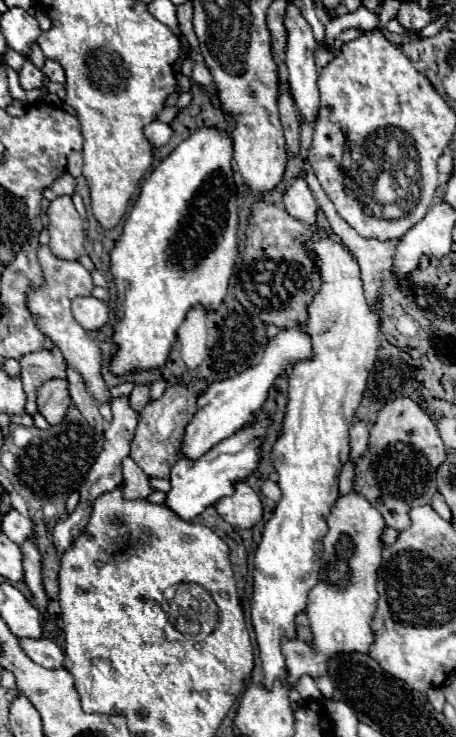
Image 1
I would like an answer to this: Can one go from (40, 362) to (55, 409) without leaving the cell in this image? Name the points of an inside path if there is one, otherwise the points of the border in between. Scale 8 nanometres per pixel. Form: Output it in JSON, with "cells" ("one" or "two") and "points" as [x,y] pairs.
{"cells":"two","points":[[38,413],[37,389],[39,389],[40,386],[43,386],[44,382],[48,382],[48,380],[53,380],[54,378],[67,379]]}

